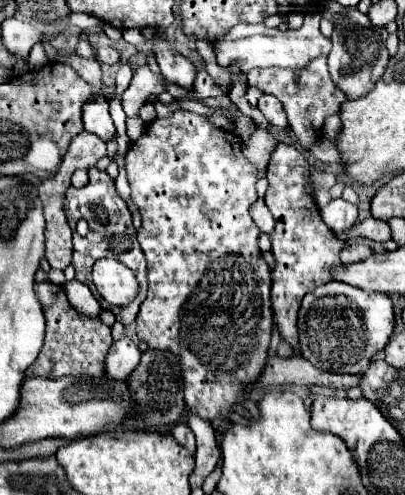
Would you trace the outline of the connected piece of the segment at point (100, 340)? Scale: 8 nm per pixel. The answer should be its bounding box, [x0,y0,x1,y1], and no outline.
[25,281,113,377]

